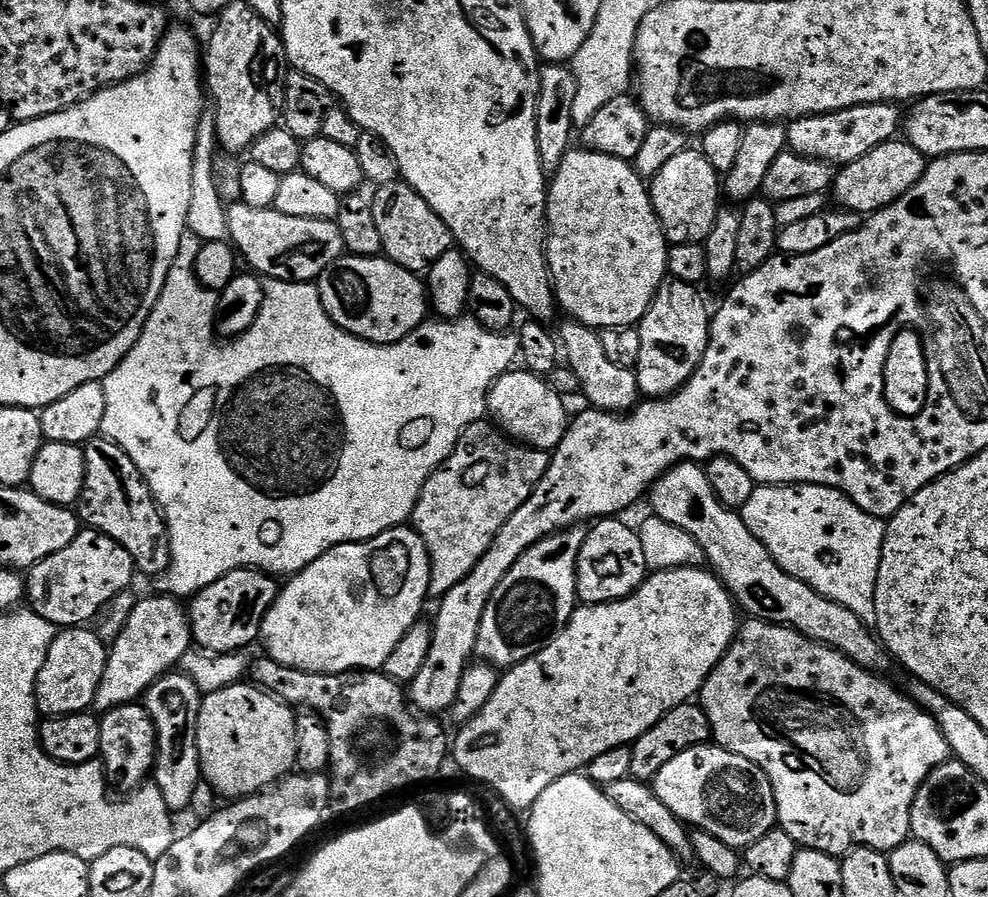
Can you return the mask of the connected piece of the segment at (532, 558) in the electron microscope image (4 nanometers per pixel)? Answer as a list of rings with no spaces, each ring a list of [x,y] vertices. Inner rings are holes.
[[[573,526],[542,538],[518,558],[482,614],[475,655],[497,670],[507,670],[529,660],[539,652],[565,624],[578,607],[576,563],[589,529]]]

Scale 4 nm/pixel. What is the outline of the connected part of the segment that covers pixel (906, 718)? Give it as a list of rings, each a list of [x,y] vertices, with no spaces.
[[[748,618],[745,621],[745,624],[743,621],[737,627],[736,637],[732,639],[731,646],[718,662],[718,666],[714,666],[714,670],[706,678],[698,693],[698,703],[704,709],[712,727],[711,739],[727,752],[733,752],[754,762],[767,774],[770,786],[774,790],[778,827],[786,834],[790,834],[790,838],[794,838],[794,842],[800,848],[818,850],[822,854],[830,854],[837,858],[843,857],[845,852],[850,852],[853,848],[873,848],[891,854],[912,836],[912,807],[918,790],[924,785],[924,779],[952,756],[940,724],[929,712],[918,707],[901,689],[899,692],[890,681],[884,680],[888,678],[867,672],[841,652],[827,648],[817,640],[806,638],[801,632],[795,632],[784,624],[771,624],[755,618]]]

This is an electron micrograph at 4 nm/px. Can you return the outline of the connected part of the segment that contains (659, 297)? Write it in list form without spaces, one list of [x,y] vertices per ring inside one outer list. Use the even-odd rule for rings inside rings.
[[[665,279],[661,284],[647,314],[638,325],[642,350],[635,366],[636,381],[644,398],[671,396],[698,370],[708,345],[710,308],[704,305],[697,285],[681,280]]]

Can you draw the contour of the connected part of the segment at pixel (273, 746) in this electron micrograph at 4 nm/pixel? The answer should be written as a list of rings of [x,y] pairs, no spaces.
[[[248,682],[232,684],[229,688],[207,693],[201,699],[196,723],[201,777],[214,791],[228,796],[224,798],[255,796],[256,793],[273,787],[276,781],[284,779],[296,768],[296,717],[297,713],[279,696]]]

